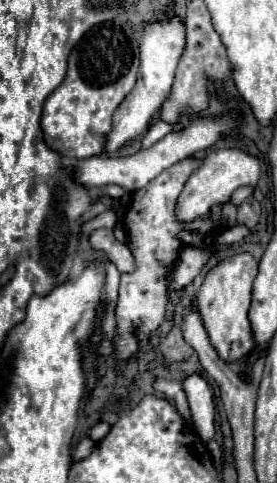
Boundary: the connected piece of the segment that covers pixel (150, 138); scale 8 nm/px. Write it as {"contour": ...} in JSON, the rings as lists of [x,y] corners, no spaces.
{"contour":[[[156,121],[156,123],[150,125],[150,129],[144,133],[144,137],[142,137],[142,149],[152,147],[152,145],[154,145],[156,141],[160,141],[166,133],[176,131],[176,129],[182,129],[182,123],[170,125],[170,123],[166,123],[166,121]]]}

